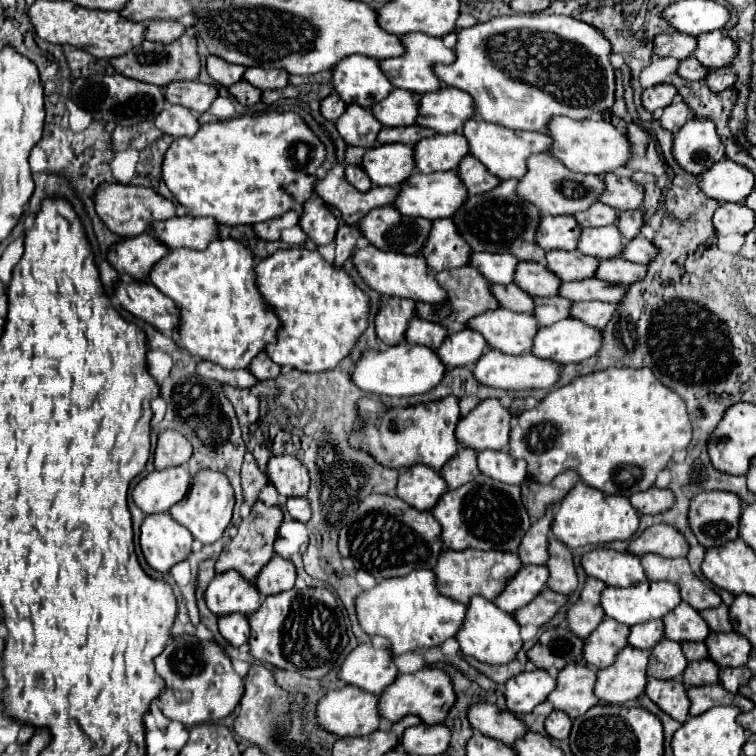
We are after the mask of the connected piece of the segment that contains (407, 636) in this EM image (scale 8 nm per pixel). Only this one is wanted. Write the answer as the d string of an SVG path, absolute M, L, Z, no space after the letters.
M420 570L402 578L380 580L374 588L356 596L356 616L362 630L368 636L386 638L392 654L440 646L444 640L456 636L464 614L464 604L448 600L436 592L436 576L432 570Z

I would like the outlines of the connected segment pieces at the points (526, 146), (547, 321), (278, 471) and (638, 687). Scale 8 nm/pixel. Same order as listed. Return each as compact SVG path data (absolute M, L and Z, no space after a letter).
M474 118L464 122L462 134L468 138L470 154L474 158L478 158L488 168L488 172L492 172L500 180L508 180L508 178L520 180L524 176L524 172L526 172L528 156L538 154L538 152L546 152L548 146L550 146L548 134L510 130L510 128L504 128L502 124L492 124L492 122L474 120Z
M562 296L552 298L536 298L536 312L534 318L538 320L538 326L550 326L558 320L564 320L570 316L572 302Z
M288 454L272 456L268 460L266 474L270 482L276 486L278 494L282 494L284 498L308 494L308 486L310 486L308 470L294 456L288 456Z
M632 646L622 648L620 654L616 654L616 660L612 666L598 670L594 694L602 704L624 704L628 700L638 698L644 692L646 686L646 666L648 666L648 650L636 650Z

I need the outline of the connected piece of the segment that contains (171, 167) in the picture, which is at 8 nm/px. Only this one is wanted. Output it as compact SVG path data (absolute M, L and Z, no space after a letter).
M294 112L238 116L226 122L202 124L192 138L178 138L164 154L162 180L190 216L212 216L216 224L226 226L256 224L282 216L292 208L294 200L304 204L312 196L318 180L316 170L322 166L324 156L326 150L320 138Z

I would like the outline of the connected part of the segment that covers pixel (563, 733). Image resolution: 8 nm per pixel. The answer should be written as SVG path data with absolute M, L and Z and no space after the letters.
M554 710L554 712L546 718L546 732L548 732L550 738L564 740L564 738L568 738L570 728L572 728L572 720L568 718L568 714L564 714L564 712L560 712L560 710Z

